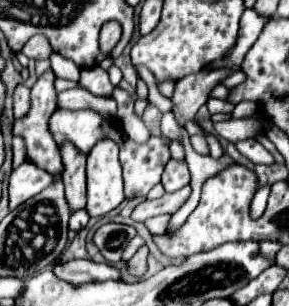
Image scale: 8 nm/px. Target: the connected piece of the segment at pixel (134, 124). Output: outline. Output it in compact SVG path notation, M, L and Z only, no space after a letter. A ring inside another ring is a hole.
M115 87L115 91L113 91L113 99L117 101L117 121L119 121L121 129L123 129L123 133L131 141L135 141L139 145L147 143L149 137L151 137L151 133L143 125L143 121L133 113L133 103L135 101L125 91L121 91L119 87Z

